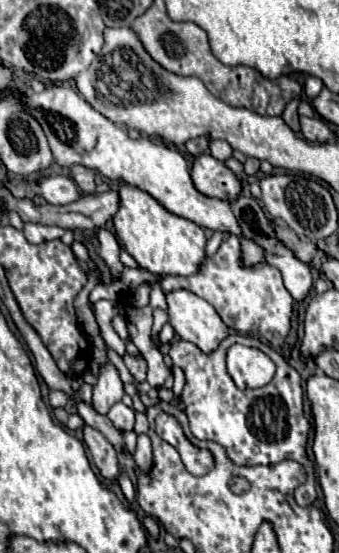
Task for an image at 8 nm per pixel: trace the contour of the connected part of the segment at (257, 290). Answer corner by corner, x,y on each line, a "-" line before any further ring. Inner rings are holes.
228,234
218,252
212,258
206,258
200,266
200,270
192,276
168,276
162,278
162,290
190,290
198,294
200,298
208,300
208,304
218,310
220,318
226,322
228,328
234,328
242,334
254,334
268,340
274,348
280,348
284,344
284,338
288,334
290,326
290,294
284,288
282,276
272,266
260,264
254,268
240,266
240,244
238,238

